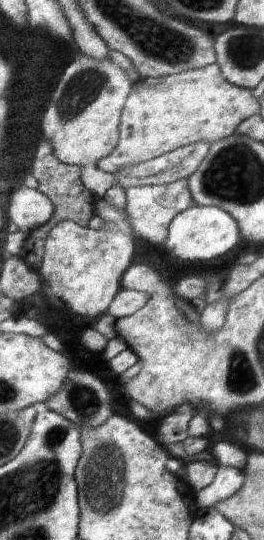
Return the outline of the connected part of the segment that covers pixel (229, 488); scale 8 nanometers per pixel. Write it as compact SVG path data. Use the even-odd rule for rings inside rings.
M219 465L214 481L207 488L195 493L193 504L190 505L190 512L194 514L199 508L208 509L208 507L216 505L218 501L232 497L242 487L244 479L245 471L242 469Z

